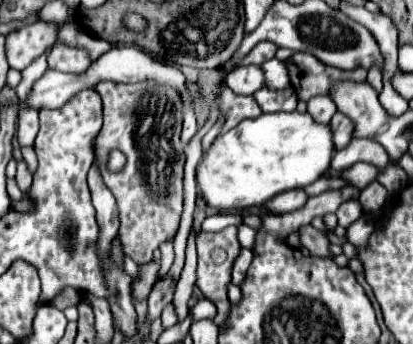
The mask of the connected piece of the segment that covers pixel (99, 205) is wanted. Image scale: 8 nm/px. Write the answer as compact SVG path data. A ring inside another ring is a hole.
M93 163L91 171L89 171L89 189L91 189L91 197L93 197L93 207L97 211L97 221L101 227L99 249L101 249L101 253L107 253L109 243L117 235L117 229L119 229L119 207L115 201L115 195L103 183L101 169L97 163Z

